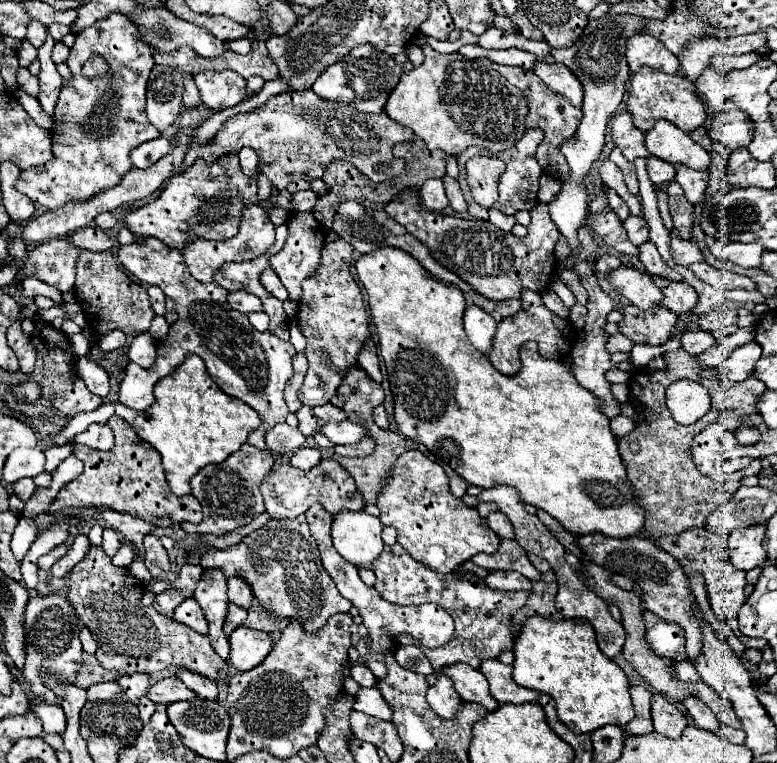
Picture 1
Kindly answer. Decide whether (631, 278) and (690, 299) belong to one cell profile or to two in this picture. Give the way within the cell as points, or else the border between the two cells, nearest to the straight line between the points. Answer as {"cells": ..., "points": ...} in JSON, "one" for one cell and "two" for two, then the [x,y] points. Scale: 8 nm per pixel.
{"cells":"two","points":[[651,275],[654,284],[656,284],[656,286],[658,286],[658,288],[660,288],[660,290],[662,291],[662,305]]}

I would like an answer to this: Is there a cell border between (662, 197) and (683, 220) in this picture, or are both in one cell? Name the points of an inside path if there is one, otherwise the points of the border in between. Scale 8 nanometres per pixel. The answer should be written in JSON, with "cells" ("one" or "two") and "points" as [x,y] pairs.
{"cells":"two","points":[[667,192],[669,209],[670,214],[672,215],[674,229]]}

